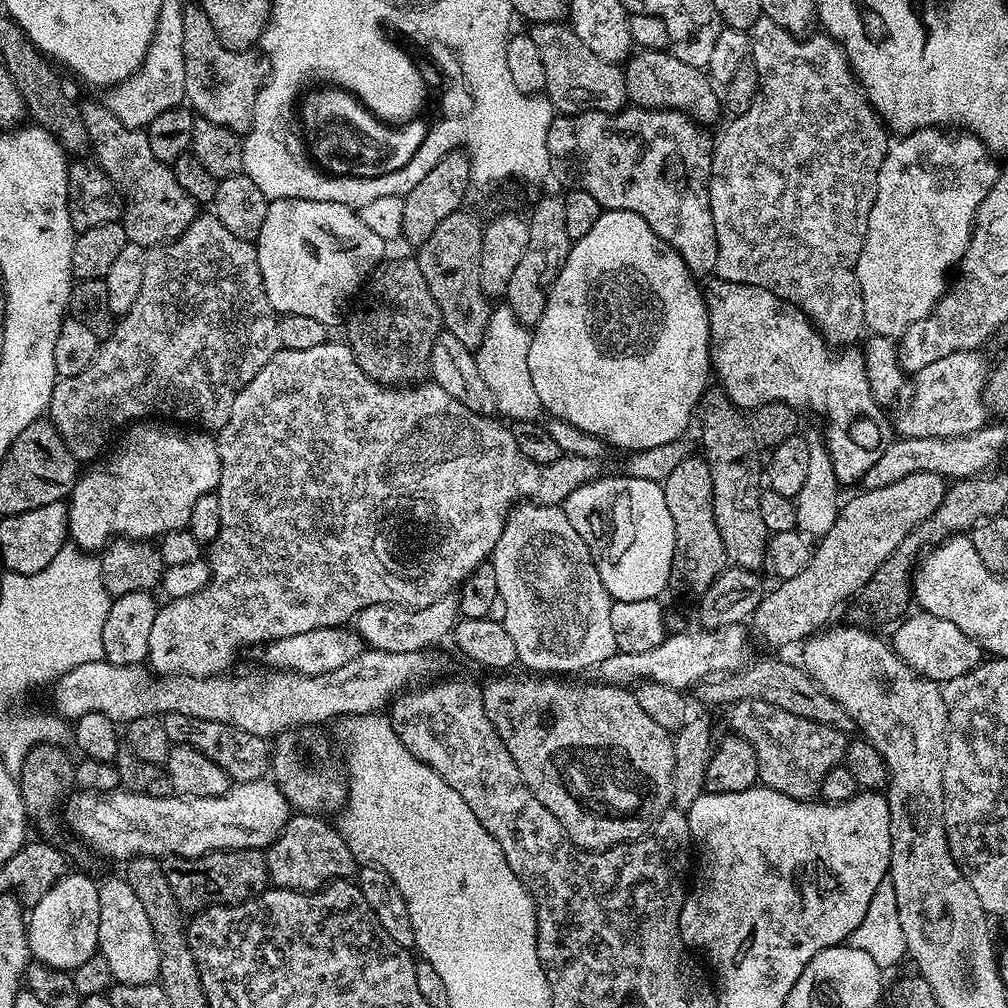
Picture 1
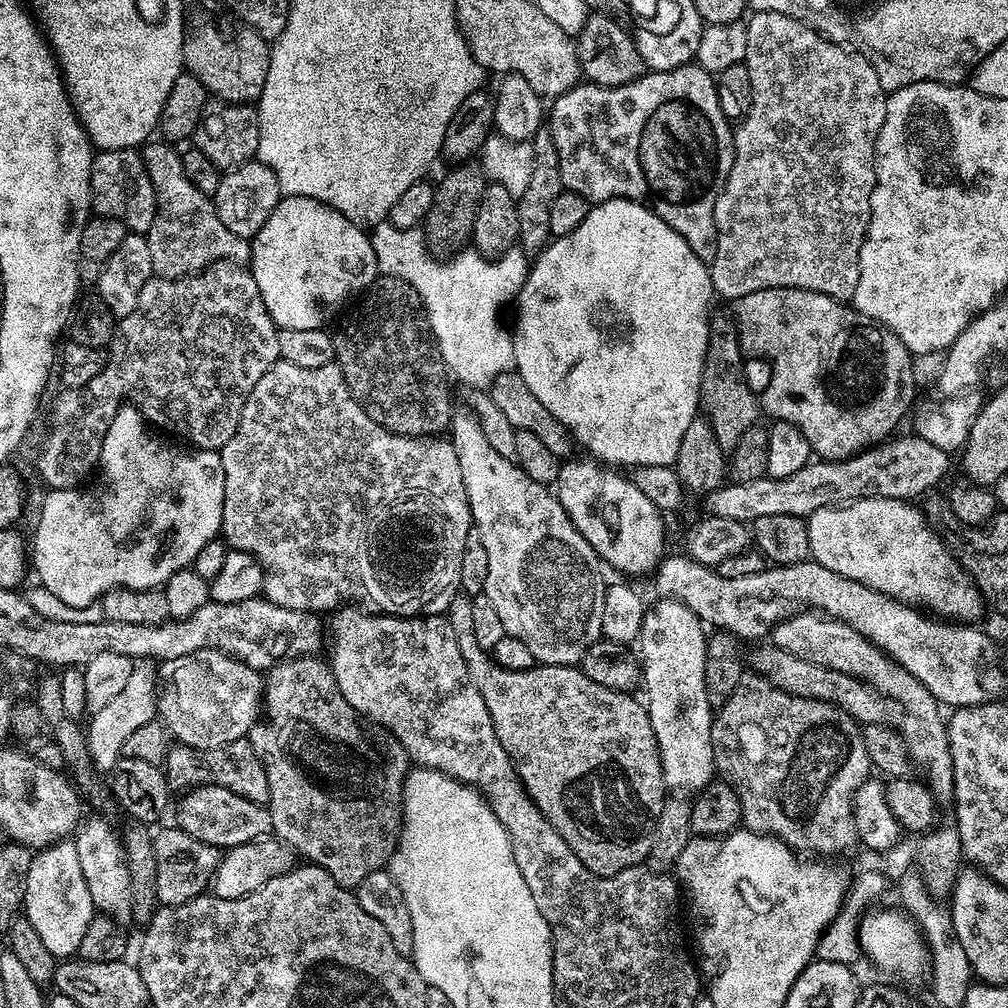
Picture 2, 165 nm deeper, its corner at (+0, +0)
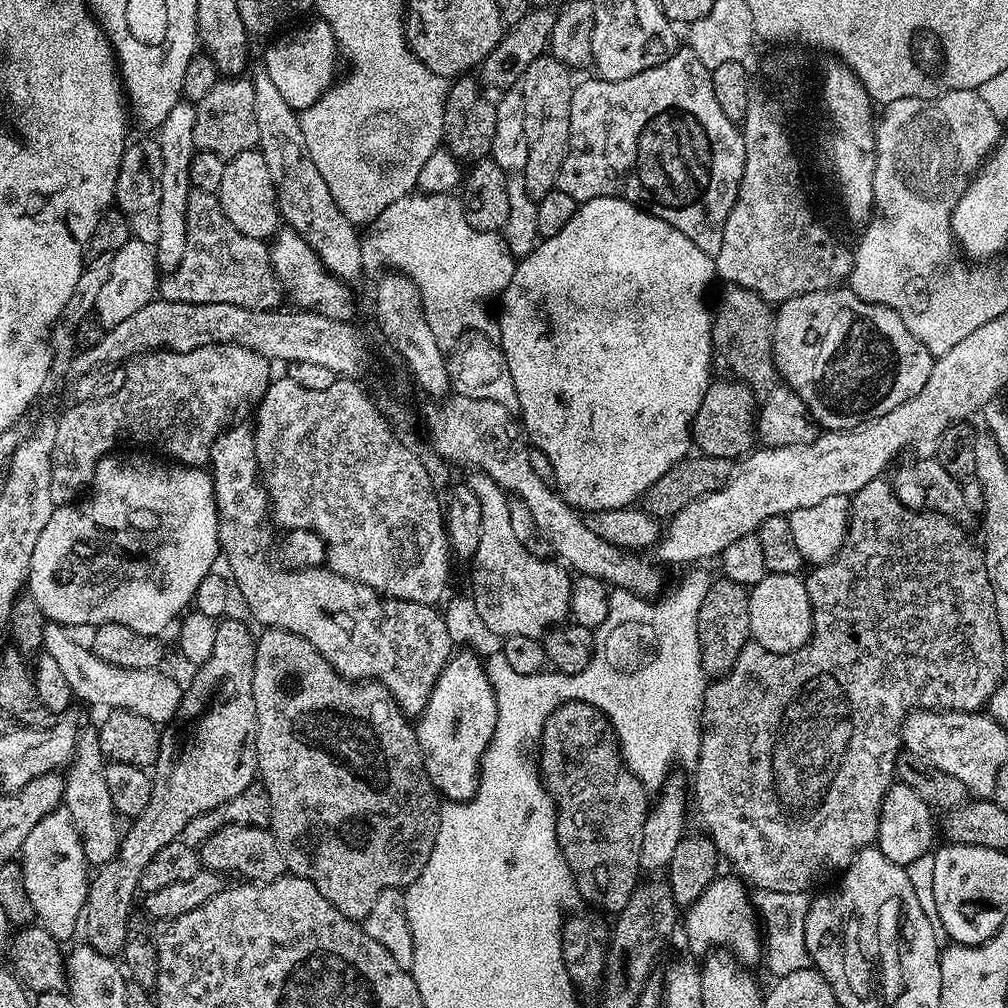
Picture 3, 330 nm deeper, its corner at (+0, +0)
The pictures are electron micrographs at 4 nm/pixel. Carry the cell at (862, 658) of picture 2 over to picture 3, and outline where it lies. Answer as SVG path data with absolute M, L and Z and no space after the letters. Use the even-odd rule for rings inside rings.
M769 572L748 593L750 630L755 643L771 652L793 652L812 639L812 607L803 579L796 574Z

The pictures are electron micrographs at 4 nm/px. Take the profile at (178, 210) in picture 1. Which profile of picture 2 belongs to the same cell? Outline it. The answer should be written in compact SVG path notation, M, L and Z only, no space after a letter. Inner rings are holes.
M148 142L143 145L142 155L146 170L150 174L150 182L156 191L154 222L146 228L153 273L162 280L176 280L179 276L191 276L194 272L209 268L219 260L247 261L250 256L249 241L243 240L238 234L230 234L230 230L222 226L222 218L218 218L215 203L209 196L202 194L202 190L196 189L190 183L190 178L186 178L186 170L182 170L180 152L172 149L175 147L168 142L152 143Z

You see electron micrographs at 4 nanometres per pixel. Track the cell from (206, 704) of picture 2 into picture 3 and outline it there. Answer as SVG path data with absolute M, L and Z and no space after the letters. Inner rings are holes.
M45 623L43 651L56 659L77 701L89 700L92 704L101 704L104 710L125 708L134 714L142 714L142 718L150 718L157 726L164 726L167 720L175 718L180 708L180 684L174 677L155 668L138 670L114 666L98 658L87 643L79 644L68 635L70 632L65 625Z

